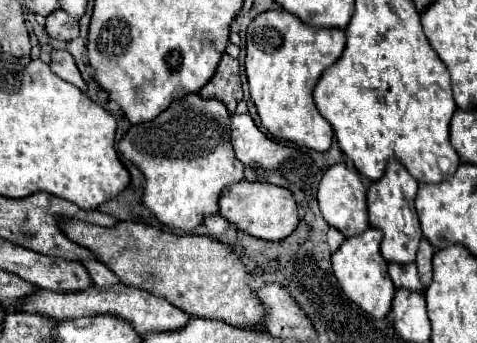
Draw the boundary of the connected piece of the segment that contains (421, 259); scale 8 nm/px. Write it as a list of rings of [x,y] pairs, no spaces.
[[[422,239],[418,255],[416,255],[416,265],[418,265],[418,275],[420,275],[420,281],[424,287],[428,287],[432,283],[432,257],[434,257],[432,245],[426,239]]]

